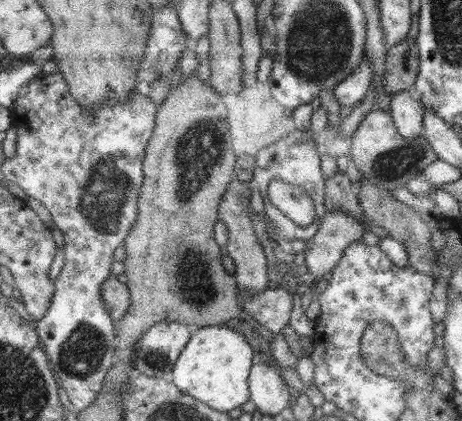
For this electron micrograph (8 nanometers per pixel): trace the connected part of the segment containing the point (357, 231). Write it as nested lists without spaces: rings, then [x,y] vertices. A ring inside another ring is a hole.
[[[325,209],[318,222],[317,230],[310,239],[305,240],[305,247],[302,251],[303,265],[308,271],[308,275],[305,277],[306,283],[315,282],[320,275],[331,271],[342,257],[342,252],[346,249],[346,246],[354,241],[360,241],[365,232],[365,227],[357,219],[337,209]]]

